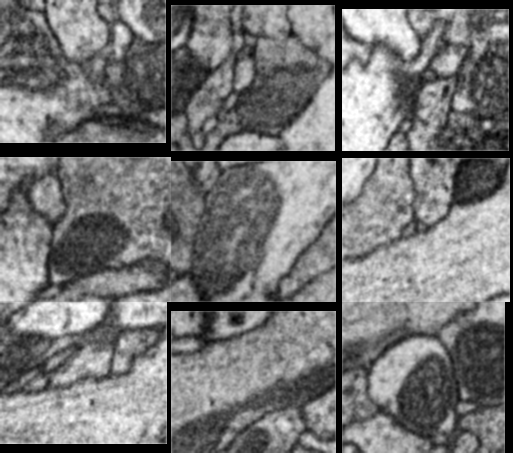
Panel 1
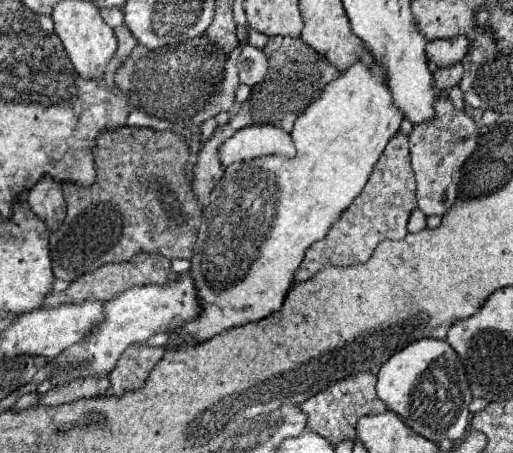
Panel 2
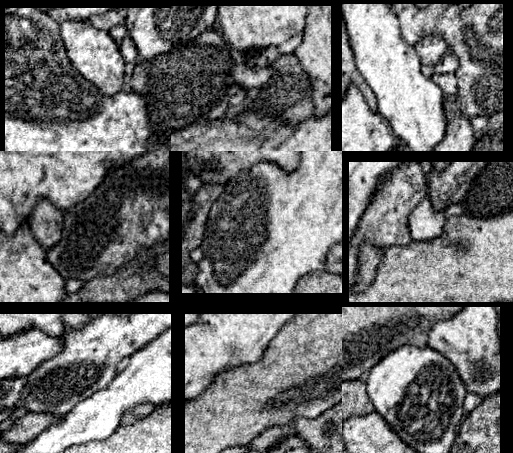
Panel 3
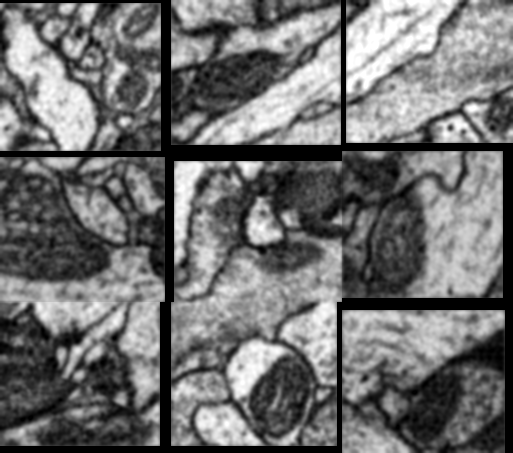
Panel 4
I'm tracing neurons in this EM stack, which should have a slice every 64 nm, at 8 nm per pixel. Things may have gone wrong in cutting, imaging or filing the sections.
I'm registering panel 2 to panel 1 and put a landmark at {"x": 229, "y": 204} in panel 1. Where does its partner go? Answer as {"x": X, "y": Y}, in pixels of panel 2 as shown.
{"x": 236, "y": 195}

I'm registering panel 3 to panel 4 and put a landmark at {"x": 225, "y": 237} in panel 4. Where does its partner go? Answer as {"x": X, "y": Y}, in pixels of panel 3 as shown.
{"x": 389, "y": 231}

